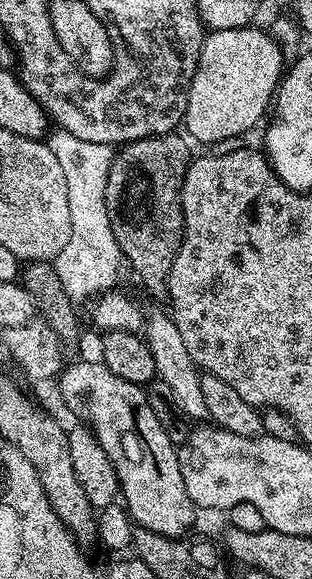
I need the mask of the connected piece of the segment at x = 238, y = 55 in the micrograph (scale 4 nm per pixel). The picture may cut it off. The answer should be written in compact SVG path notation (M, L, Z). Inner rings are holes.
M256 26L209 31L206 34L195 77L189 86L189 100L183 120L184 130L189 130L190 140L198 139L201 143L221 143L224 139L233 139L244 131L249 131L270 110L275 99L275 92L283 78L283 56L281 46L264 30L256 31Z

